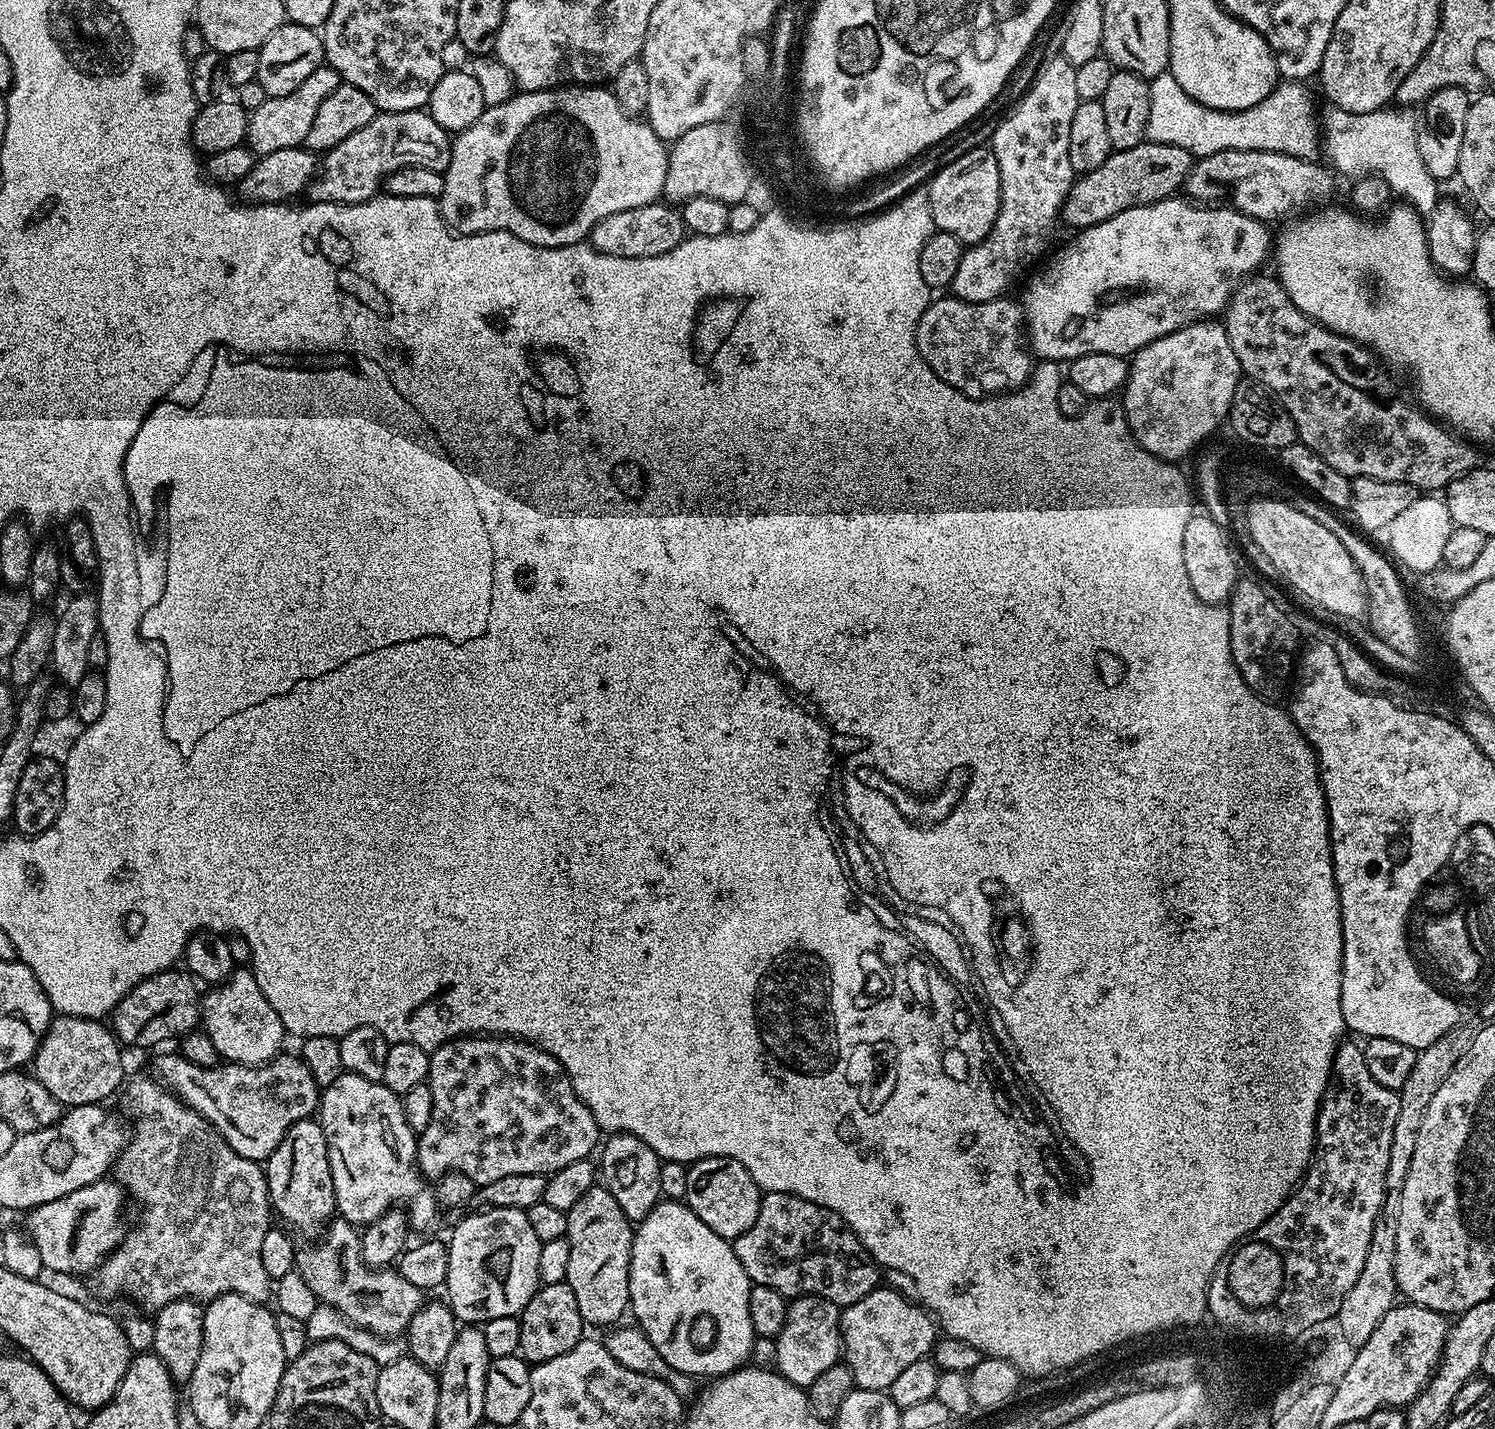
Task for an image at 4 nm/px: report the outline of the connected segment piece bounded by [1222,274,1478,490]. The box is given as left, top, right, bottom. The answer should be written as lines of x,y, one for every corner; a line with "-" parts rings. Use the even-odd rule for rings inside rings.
1253,274
1249,276
1232,293
1232,297
1228,299
1228,306
1222,313
1222,323
1226,334
1230,338
1230,346
1234,346
1234,354
1240,363
1241,373
1249,381
1261,384
1261,386
1267,388
1280,401
1280,404
1288,411
1290,418
1294,422
1299,443
1310,446
1310,450
1314,450
1314,454
1318,454
1323,460
1330,462
1330,466
1334,466
1334,470
1338,470
1343,476
1349,478
1365,476
1366,478
1378,478
1379,480
1389,480
1390,482
1402,482
1403,484
1411,484
1417,490
1443,490
1448,487
1451,480
1456,480
1462,474
1471,472
1473,468
1477,467
1478,460
1476,460
1475,452
1477,449
1467,439
1457,435
1453,429
1429,416
1419,404
1411,399
1408,399
1409,401
1403,400
1396,393
1396,388
1392,385
1391,378
1388,377
1389,369
1377,359
1372,349
1365,348
1357,340
1351,340
1342,334
1331,332
1317,320
1312,320
1306,314
1302,314
1302,310
1298,310
1298,306
1294,306
1294,302
1290,302
1290,298
1280,284
1279,279
1272,277
1271,280
1270,277
1264,275

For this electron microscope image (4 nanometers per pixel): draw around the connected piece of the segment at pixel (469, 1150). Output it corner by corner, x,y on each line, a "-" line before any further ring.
473,1034
461,1036
459,1040
446,1042
441,1048
431,1049
428,1057
428,1079
430,1094
434,1094
434,1114
430,1116
430,1126
419,1133
416,1141
416,1162
419,1171
429,1181
435,1182
447,1172
461,1172
466,1178
473,1180
478,1186
495,1182
498,1178
506,1178
510,1174
542,1174
548,1176
553,1172
562,1170
562,1166
570,1166
570,1162
589,1159
592,1151
597,1151
598,1141
602,1136
602,1129
596,1124
596,1119
588,1105
578,1098
574,1090
572,1080
566,1074
566,1070
549,1052
544,1052
534,1044
526,1040
518,1040
514,1036
490,1036
487,1034

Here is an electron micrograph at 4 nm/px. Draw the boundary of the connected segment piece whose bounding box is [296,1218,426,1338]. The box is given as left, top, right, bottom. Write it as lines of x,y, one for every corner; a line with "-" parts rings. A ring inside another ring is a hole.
343,1218
329,1220
322,1235
324,1237
313,1248
300,1246
296,1249
296,1268
305,1279
306,1285
310,1286
310,1290
316,1295
317,1301
341,1312
348,1323
370,1330
379,1336
396,1338
407,1333
408,1324
414,1318
414,1314
418,1314
418,1310
426,1303
425,1289
406,1282
406,1278
402,1278
399,1270
393,1270
391,1267
368,1267
360,1256
361,1233
357,1225
351,1224
349,1220

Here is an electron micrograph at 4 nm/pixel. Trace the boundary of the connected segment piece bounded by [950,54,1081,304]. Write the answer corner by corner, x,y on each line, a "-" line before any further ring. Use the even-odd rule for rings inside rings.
1063,54
1049,55
1041,63
1035,80
1028,91
1019,97
1016,109
996,125
990,141
994,158
998,158
1000,175
1000,213
986,238
982,242
965,247
963,256
950,285
951,295
966,302
990,302
1001,299
1004,292
1048,247
1056,236
1056,223
1062,220
1064,203
1072,189
1072,181
1078,173
1070,166
1070,121
1074,110
1078,110
1081,99
1074,74
1076,67

